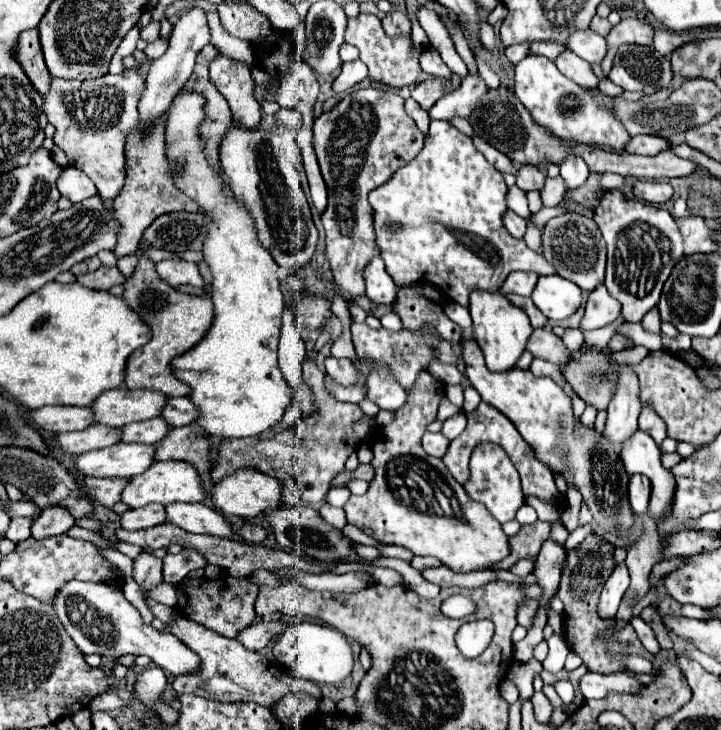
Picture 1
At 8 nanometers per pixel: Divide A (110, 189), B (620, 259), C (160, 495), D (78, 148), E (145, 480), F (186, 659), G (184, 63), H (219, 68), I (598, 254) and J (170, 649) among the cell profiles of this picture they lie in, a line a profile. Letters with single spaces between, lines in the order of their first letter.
A D
B
C E
F J
G
H
I

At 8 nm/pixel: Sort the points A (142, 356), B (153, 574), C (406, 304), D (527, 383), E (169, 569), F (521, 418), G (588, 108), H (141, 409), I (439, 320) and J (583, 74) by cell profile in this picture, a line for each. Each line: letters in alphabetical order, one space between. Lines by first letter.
A
B
C I
D F
E
G
H
J

